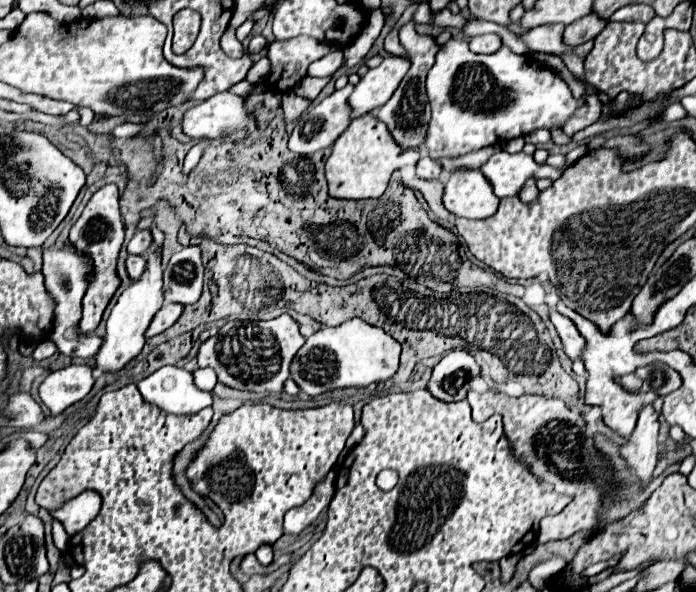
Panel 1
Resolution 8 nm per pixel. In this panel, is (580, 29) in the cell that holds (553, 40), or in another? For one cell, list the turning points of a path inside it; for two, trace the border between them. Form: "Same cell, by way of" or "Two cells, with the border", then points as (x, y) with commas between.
Two cells, with the border (566, 27), (565, 31), (563, 32), (563, 40), (564, 43), (567, 43), (570, 47), (575, 47), (579, 44), (584, 44), (588, 41), (594, 41)

